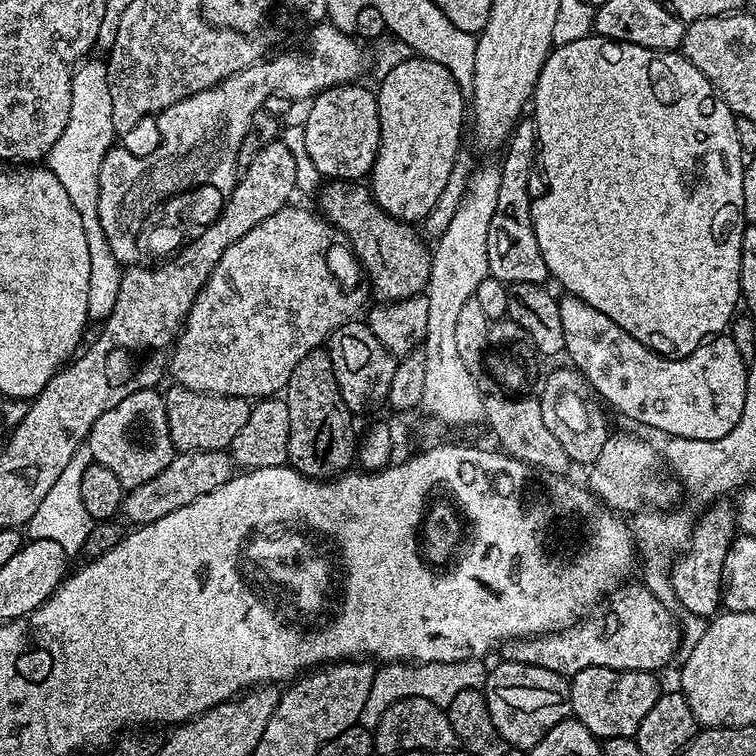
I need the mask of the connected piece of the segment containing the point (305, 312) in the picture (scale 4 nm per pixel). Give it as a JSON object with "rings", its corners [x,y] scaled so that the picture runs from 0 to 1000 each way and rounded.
{"rings":[[[390,272],[368,278],[368,283],[357,283],[357,288],[341,294],[341,299],[336,299],[336,304],[320,310],[320,315],[315,315],[294,336],[294,341],[283,352],[283,357],[276,362],[275,370],[267,378],[267,384],[259,390],[259,397],[249,411],[249,419],[243,422],[242,430],[225,462],[228,497],[233,501],[229,504],[237,512],[250,513],[258,519],[279,519],[283,524],[364,525],[380,515],[384,495],[389,495],[389,484],[394,484],[394,479],[399,479],[399,474],[405,474],[405,468],[410,468],[410,463],[425,459],[442,437],[447,437],[452,430],[462,427],[470,419],[466,417],[476,406],[479,406],[478,409],[483,406],[479,388],[466,386],[459,392],[450,382],[448,373],[439,366],[439,354],[434,351],[434,306],[437,306],[437,302],[417,279],[414,280],[406,280],[405,276],[390,275]]]}

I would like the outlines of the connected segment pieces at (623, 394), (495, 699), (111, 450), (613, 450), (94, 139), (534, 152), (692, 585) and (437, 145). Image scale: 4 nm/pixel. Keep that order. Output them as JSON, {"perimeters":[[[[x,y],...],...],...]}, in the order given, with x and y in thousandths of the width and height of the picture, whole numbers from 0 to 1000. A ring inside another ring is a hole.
{"perimeters":[[[[750,389],[739,393],[743,415],[743,442],[746,443],[746,466],[762,480],[761,491],[778,501],[778,508],[811,540],[821,545],[831,556],[843,556],[857,566],[869,566],[880,571],[880,578],[901,577],[909,582],[948,582],[960,579],[966,569],[976,561],[981,550],[981,537],[987,532],[989,509],[989,481],[976,468],[967,443],[948,442],[925,455],[911,471],[885,474],[872,471],[868,466],[844,452],[828,437],[823,437],[796,410],[786,410],[770,394]]],[[[661,876],[652,889],[649,885],[644,890],[638,914],[648,934],[648,950],[653,950],[653,960],[659,960],[659,971],[664,971],[664,976],[669,976],[669,981],[675,981],[675,987],[697,992],[712,987],[712,981],[717,981],[717,976],[729,963],[753,951],[757,930],[751,907],[753,901],[747,896],[733,892],[717,881]]],[[[206,513],[169,516],[159,530],[149,532],[146,542],[126,556],[116,570],[114,590],[122,597],[123,610],[140,616],[140,622],[146,622],[167,648],[198,638],[198,632],[214,627],[234,602],[225,579],[216,522]]],[[[806,573],[791,606],[780,616],[779,646],[810,676],[832,680],[862,656],[862,642],[873,618],[873,603],[864,590],[831,573]]],[[[112,78],[95,98],[93,156],[87,156],[87,172],[82,172],[82,183],[71,188],[61,208],[61,220],[71,235],[82,241],[87,257],[93,257],[93,267],[98,267],[99,280],[108,288],[111,310],[135,302],[130,288],[132,221],[140,204],[151,194],[152,185],[148,184],[156,180],[148,155],[142,83],[136,78],[122,78]]],[[[704,156],[689,157],[688,163],[677,172],[676,180],[672,181],[672,189],[665,197],[667,217],[660,218],[661,229],[664,230],[664,246],[659,246],[659,272],[653,272],[653,288],[648,288],[648,310],[643,310],[643,336],[646,337],[646,362],[653,368],[659,368],[673,378],[680,376],[720,376],[726,369],[725,353],[717,341],[717,331],[712,331],[712,315],[706,310],[706,294],[704,292],[704,266],[706,263],[705,255],[698,255],[704,249],[704,222],[706,228],[706,218],[712,212],[712,192],[709,189],[709,161]]],[[[947,664],[919,689],[913,704],[913,724],[903,734],[893,737],[888,751],[892,786],[896,787],[896,800],[905,803],[911,815],[942,817],[947,808],[955,804],[955,754],[960,743],[963,725],[968,721],[971,705],[976,694],[967,671],[963,672]],[[921,698],[921,700],[919,700]],[[970,702],[970,704],[968,704]]],[[[541,77],[507,97],[503,116],[496,118],[497,139],[503,152],[503,192],[497,213],[489,229],[489,253],[500,272],[515,286],[530,294],[558,294],[574,278],[590,241],[595,241],[595,225],[610,205],[608,179],[616,175],[616,124],[601,108],[595,93],[579,82],[560,77]]]]}

